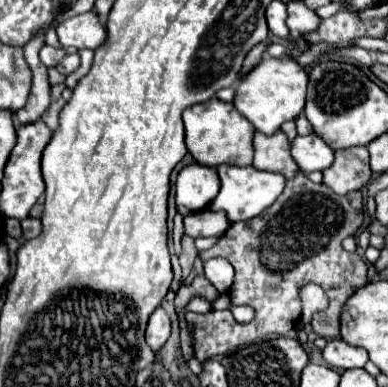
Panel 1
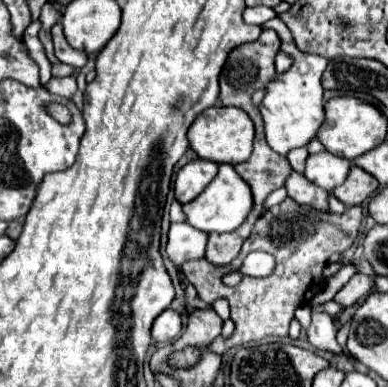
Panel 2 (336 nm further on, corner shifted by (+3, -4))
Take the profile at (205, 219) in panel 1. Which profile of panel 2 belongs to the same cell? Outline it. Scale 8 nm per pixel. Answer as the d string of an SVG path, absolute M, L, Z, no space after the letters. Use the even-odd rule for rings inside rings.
M172 223L168 233L168 257L176 267L188 259L200 259L206 253L208 233L192 227L190 223Z

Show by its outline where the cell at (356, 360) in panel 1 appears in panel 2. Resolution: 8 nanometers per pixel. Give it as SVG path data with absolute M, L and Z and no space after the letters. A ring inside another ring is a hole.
M324 313L312 315L312 325L308 329L308 341L320 351L330 351L336 355L342 355L342 347L336 341L336 327L334 321Z

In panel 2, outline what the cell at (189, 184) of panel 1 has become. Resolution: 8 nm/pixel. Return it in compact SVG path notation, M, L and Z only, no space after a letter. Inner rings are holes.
M196 159L184 165L178 171L178 177L174 183L176 199L182 205L194 201L204 191L204 187L214 179L216 171L218 171L218 165L214 161L204 161L204 159Z

